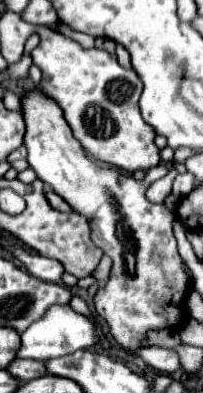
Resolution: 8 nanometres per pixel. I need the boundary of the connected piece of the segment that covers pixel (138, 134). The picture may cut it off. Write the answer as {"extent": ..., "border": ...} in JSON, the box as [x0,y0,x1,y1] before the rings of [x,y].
{"extent":[32,26,160,172],"border":[[[38,26],[38,36],[40,36],[40,44],[32,50],[32,60],[42,70],[40,88],[50,98],[54,98],[58,106],[64,110],[64,118],[70,124],[74,138],[82,144],[84,152],[96,162],[104,162],[104,164],[122,168],[126,172],[148,170],[152,166],[158,166],[160,150],[154,144],[156,132],[152,130],[152,126],[144,122],[138,108],[138,100],[144,88],[138,74],[132,68],[122,68],[116,60],[116,54],[110,54],[100,48],[90,48],[90,50],[82,48],[76,40],[64,34],[58,34],[50,28]]]}

